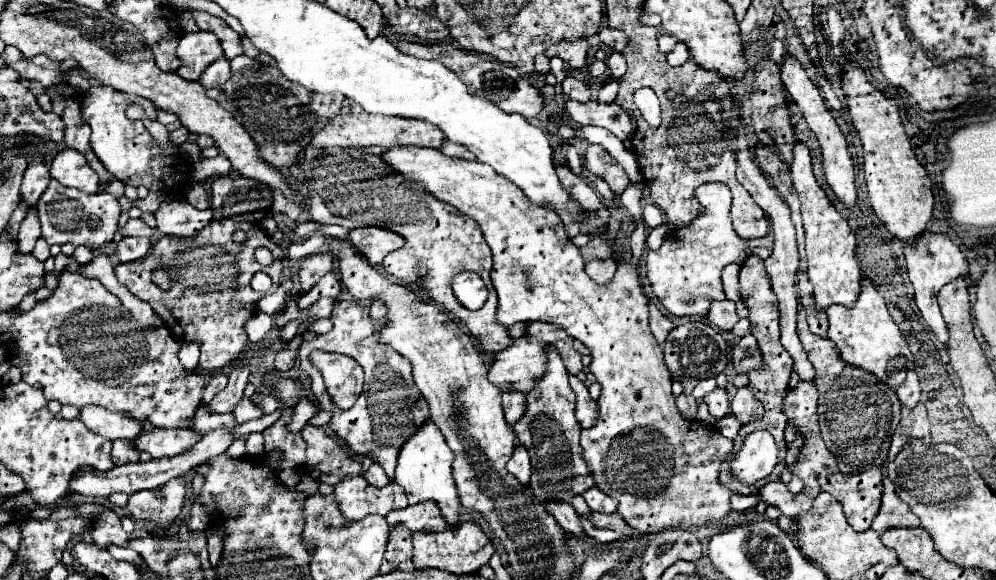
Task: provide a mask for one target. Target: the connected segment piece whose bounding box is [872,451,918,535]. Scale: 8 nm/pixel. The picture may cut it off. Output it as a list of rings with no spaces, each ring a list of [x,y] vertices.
[[[888,451],[888,459],[882,465],[882,481],[884,481],[884,489],[882,489],[882,503],[880,503],[880,511],[872,523],[872,529],[880,535],[884,529],[888,527],[918,527],[918,517],[912,515],[910,507],[906,507],[906,503],[896,495],[892,481],[886,475],[888,465],[894,461],[894,457],[900,451]]]

